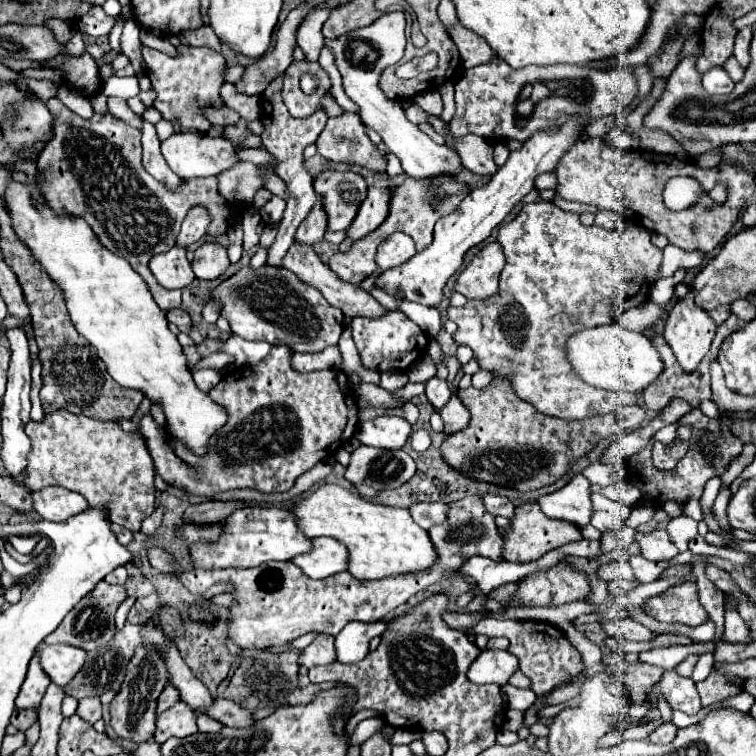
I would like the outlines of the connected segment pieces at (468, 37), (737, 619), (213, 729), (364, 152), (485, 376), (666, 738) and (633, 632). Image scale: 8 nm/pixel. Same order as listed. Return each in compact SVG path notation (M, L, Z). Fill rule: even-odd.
M460 23L454 25L454 29L448 29L448 33L460 51L460 57L462 57L460 61L464 69L478 67L494 59L496 53L490 49L490 45L482 37L478 37L474 31L462 27Z
M725 603L726 615L724 615L724 635L722 635L722 641L728 641L728 643L748 643L750 639L750 631L748 631L748 625L742 621L739 613L733 609L728 603Z
M198 715L198 731L204 731L204 733L218 733L224 725L220 721L214 721L212 717L208 715Z
M352 111L330 117L316 141L316 147L322 157L332 161L358 163L372 171L386 169L386 157L372 145L370 137L366 135L366 127Z
M480 369L480 371L476 371L476 373L472 375L472 385L474 385L474 387L486 387L486 385L490 385L490 381L492 381L494 377L496 377L494 371Z
M662 723L662 725L650 735L650 741L652 741L652 743L658 743L658 745L668 745L670 741L674 741L676 731L678 731L678 727L676 727L674 723Z
M620 619L620 621L602 621L600 623L602 629L608 635L620 637L620 639L630 639L630 641L646 641L650 637L654 637L654 633L650 629L646 629L644 625L632 621L632 619Z

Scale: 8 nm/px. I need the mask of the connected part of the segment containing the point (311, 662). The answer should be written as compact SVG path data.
M320 633L302 653L300 653L300 665L306 669L316 665L330 665L336 661L336 649L334 649L334 637L328 633Z

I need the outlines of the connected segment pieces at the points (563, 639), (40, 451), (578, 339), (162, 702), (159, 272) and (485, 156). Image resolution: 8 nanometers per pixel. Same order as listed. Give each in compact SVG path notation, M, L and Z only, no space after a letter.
M488 617L480 621L474 627L476 635L486 635L486 637L506 637L510 641L508 651L518 657L520 661L520 671L532 681L532 691L536 695L544 695L562 681L570 681L574 675L582 671L582 657L578 649L570 643L566 633L550 623L540 623L540 621L512 621L512 619L494 619Z
M66 409L46 413L42 421L28 421L26 433L32 439L24 479L28 489L58 485L78 491L90 505L106 505L110 521L130 531L140 531L140 523L154 513L154 465L136 433L124 433L116 421L104 423Z
M622 323L588 327L566 341L568 363L584 383L608 391L642 391L662 371L662 359L644 333L628 331Z
M166 685L166 689L164 689L162 695L158 697L158 713L170 709L176 701L180 701L180 693L178 693L178 689L174 689L174 685Z
M172 247L150 259L150 271L166 289L182 289L194 281L194 271L184 247Z
M464 135L454 143L462 165L478 175L492 175L498 169L492 159L492 147L494 145L486 137L478 135Z

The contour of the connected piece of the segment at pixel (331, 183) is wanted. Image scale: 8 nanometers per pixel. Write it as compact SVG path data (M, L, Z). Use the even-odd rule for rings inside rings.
M324 171L314 179L314 189L324 199L330 231L346 231L366 199L366 181L352 171Z

